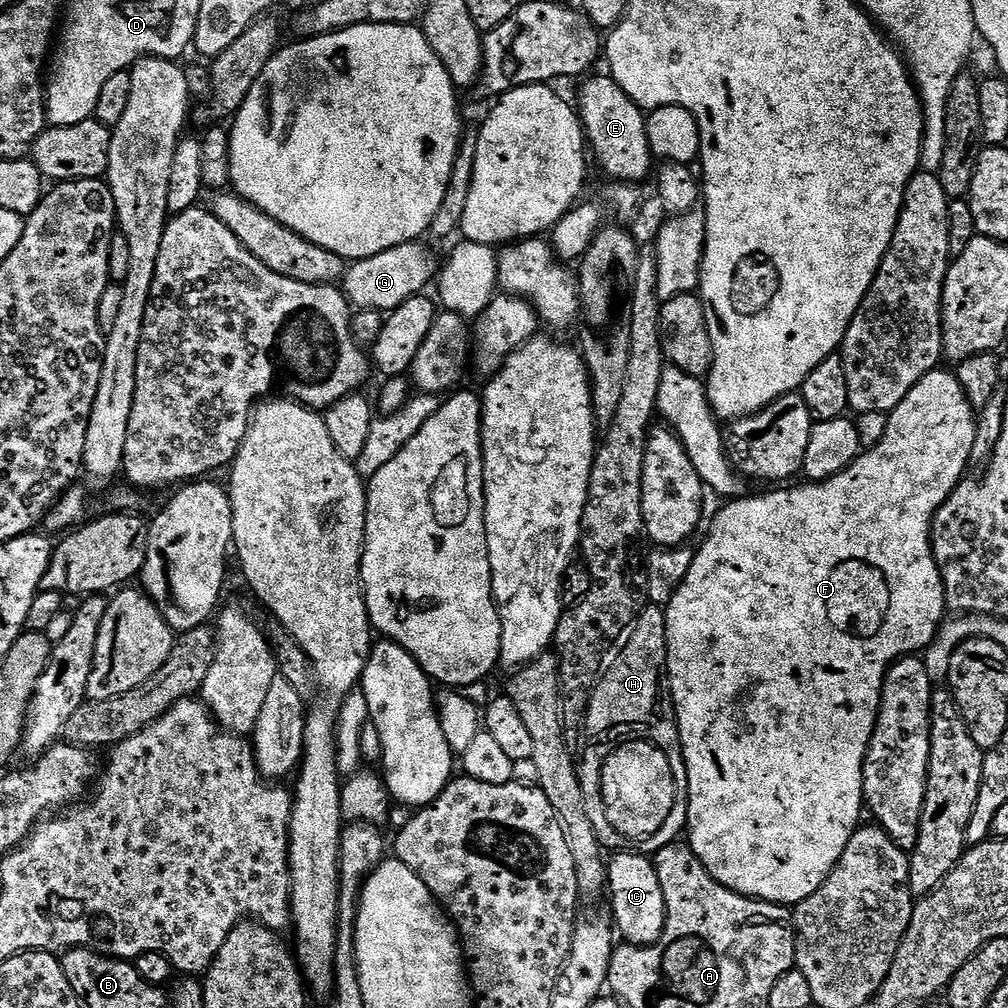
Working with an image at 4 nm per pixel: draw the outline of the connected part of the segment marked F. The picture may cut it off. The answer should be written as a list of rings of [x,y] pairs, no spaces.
[[[937,370],[927,372],[912,387],[910,394],[906,394],[906,398],[902,398],[902,402],[898,407],[893,412],[888,413],[886,435],[882,438],[882,442],[878,442],[878,446],[861,451],[850,467],[838,474],[834,474],[834,478],[830,478],[829,480],[803,482],[804,484],[798,485],[797,488],[780,486],[777,487],[780,488],[777,492],[764,492],[761,496],[745,494],[739,498],[729,499],[725,503],[728,505],[713,518],[712,525],[708,528],[708,537],[701,542],[700,549],[698,547],[695,549],[692,561],[690,562],[690,571],[686,574],[686,578],[682,578],[682,586],[678,586],[678,590],[672,595],[670,602],[664,608],[664,617],[666,618],[666,646],[668,647],[668,678],[666,683],[668,691],[672,694],[672,704],[676,708],[678,734],[680,735],[682,754],[686,762],[686,778],[688,779],[688,790],[686,793],[688,836],[686,836],[686,843],[694,850],[694,854],[698,854],[702,866],[706,866],[708,873],[722,886],[726,886],[743,896],[748,896],[752,900],[765,900],[771,904],[781,906],[795,906],[800,904],[806,898],[810,898],[810,894],[814,894],[814,890],[818,890],[818,886],[822,886],[822,882],[826,882],[826,878],[834,870],[836,863],[842,858],[842,850],[846,850],[846,842],[850,842],[850,838],[855,834],[856,829],[861,827],[862,819],[860,820],[860,811],[863,813],[866,808],[864,803],[864,759],[868,753],[868,747],[874,734],[876,719],[880,713],[880,695],[882,694],[882,686],[884,685],[888,669],[904,656],[914,656],[923,653],[925,648],[929,648],[932,644],[932,639],[936,636],[937,630],[940,629],[940,625],[946,619],[944,583],[942,582],[942,574],[938,570],[938,562],[932,553],[932,520],[935,518],[937,510],[946,502],[946,498],[950,498],[952,491],[960,485],[961,480],[965,479],[967,472],[964,471],[970,468],[977,419],[977,413],[974,411],[972,403],[966,398],[966,394],[958,382],[955,371],[948,370],[948,372],[943,372],[943,370]]]

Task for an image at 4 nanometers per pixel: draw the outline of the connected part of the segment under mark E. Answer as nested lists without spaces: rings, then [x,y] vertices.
[[[603,75],[585,79],[580,88],[578,115],[584,125],[587,147],[613,181],[641,182],[647,176],[649,179],[654,172],[654,157],[646,138],[645,113],[612,81],[611,75]]]

